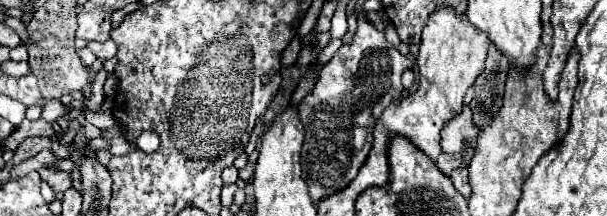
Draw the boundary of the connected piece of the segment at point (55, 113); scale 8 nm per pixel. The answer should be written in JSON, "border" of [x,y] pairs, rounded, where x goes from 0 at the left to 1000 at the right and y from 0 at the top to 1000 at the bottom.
{"border":[[[84,463],[84,472],[74,481],[68,546],[74,546],[77,565],[91,565],[91,556],[97,556],[104,537],[104,519],[107,519],[107,491],[97,463]]]}

